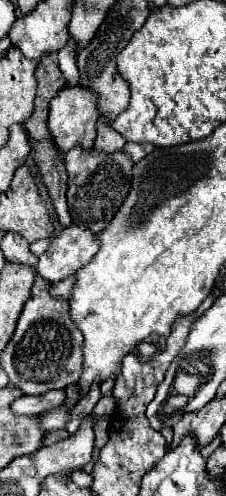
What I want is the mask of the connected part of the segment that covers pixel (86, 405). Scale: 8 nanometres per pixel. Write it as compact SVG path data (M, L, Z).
M96 380L96 382L92 384L90 392L88 392L84 398L80 398L80 400L76 402L76 406L72 408L72 412L70 412L70 422L66 424L68 434L78 432L80 422L82 422L86 416L90 416L90 414L92 414L94 406L98 404L98 400L100 400L100 398L102 398L102 394L100 394L100 386L98 386L98 380Z

